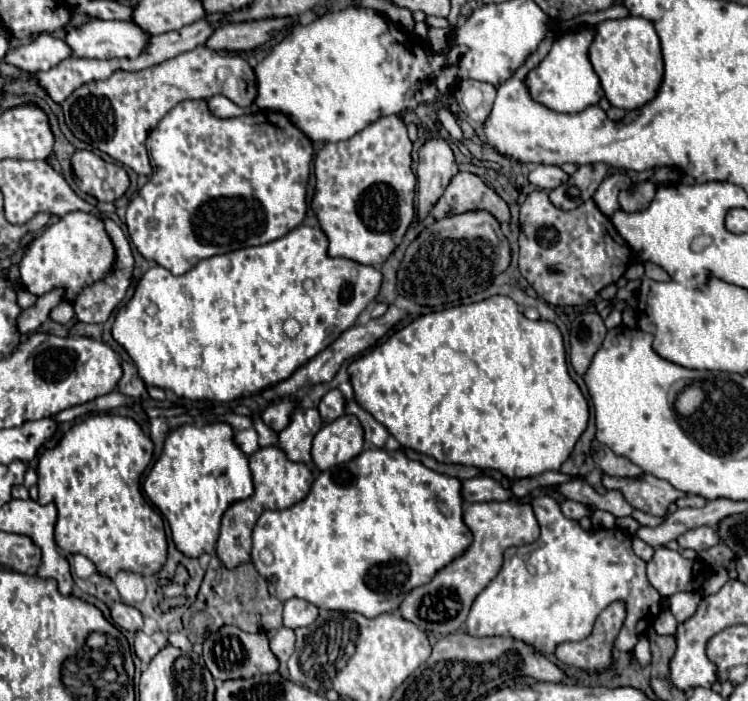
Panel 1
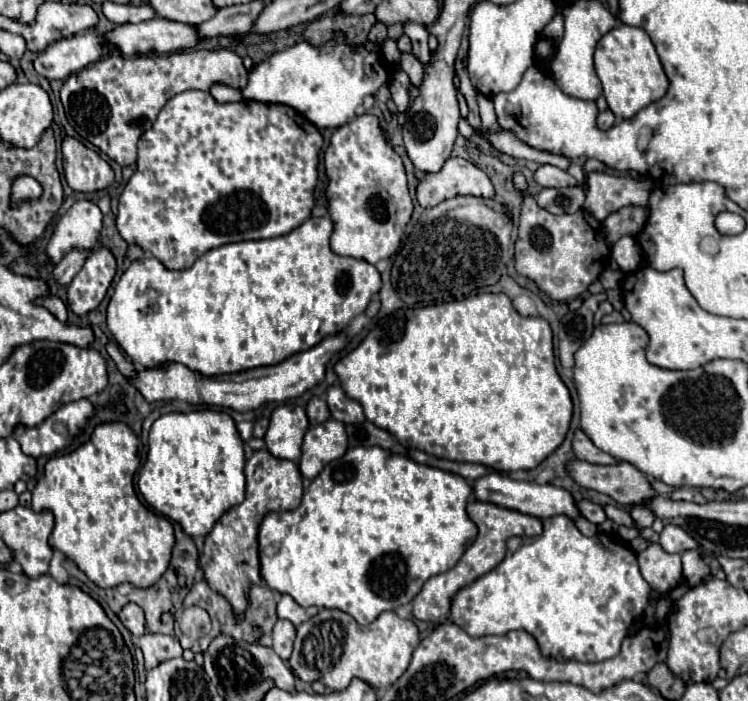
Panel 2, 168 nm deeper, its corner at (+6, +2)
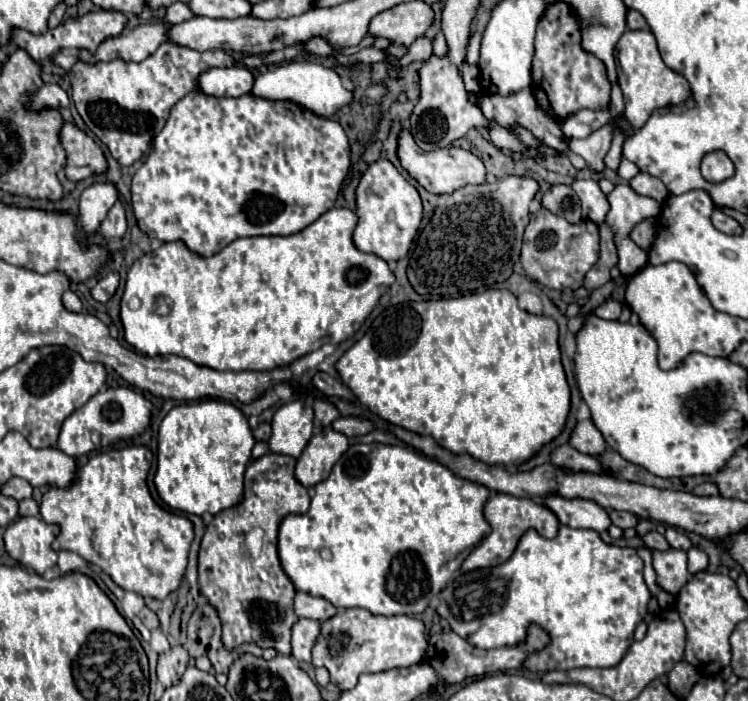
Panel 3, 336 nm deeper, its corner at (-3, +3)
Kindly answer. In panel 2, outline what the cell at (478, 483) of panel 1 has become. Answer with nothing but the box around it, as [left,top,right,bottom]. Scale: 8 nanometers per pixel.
[473,473,581,521]

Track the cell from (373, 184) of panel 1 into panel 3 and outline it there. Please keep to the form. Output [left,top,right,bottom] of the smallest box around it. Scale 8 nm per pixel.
[354,160,422,260]

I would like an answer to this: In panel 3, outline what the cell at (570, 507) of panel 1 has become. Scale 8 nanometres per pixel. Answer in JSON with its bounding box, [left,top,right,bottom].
[606,510,638,530]

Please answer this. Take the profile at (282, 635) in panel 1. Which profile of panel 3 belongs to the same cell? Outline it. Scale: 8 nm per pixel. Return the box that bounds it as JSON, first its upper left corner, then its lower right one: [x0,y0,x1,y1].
[292,618,320,662]

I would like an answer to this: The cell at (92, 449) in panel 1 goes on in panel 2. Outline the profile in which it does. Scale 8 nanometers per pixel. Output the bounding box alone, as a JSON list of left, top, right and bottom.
[31,421,175,589]

